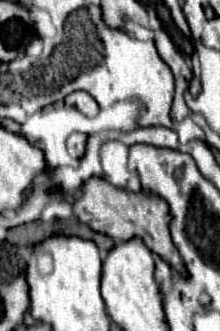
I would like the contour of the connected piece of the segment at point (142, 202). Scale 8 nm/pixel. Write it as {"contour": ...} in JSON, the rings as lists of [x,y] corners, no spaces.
{"contour":[[[92,177],[90,181],[86,181],[82,189],[84,189],[84,197],[74,201],[74,213],[78,215],[80,221],[90,225],[92,231],[104,233],[114,241],[130,241],[138,237],[146,243],[146,247],[152,253],[162,257],[174,271],[178,271],[180,275],[186,275],[180,253],[176,247],[172,247],[172,237],[170,237],[172,217],[170,217],[170,207],[164,199],[150,199],[148,193],[144,191],[128,193],[124,189],[110,185],[106,179],[100,179],[100,177]]]}

